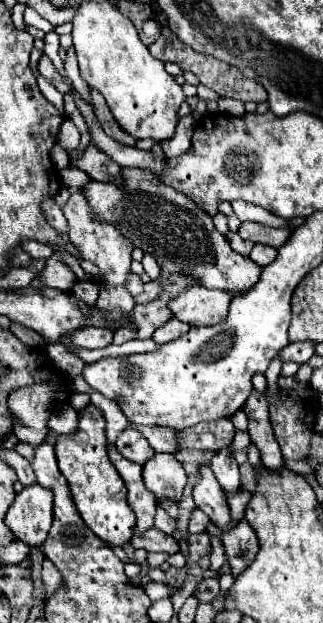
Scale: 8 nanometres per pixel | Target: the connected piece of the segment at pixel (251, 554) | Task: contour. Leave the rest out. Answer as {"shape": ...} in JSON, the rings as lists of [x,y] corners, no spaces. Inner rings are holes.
{"shape":[[[242,517],[240,523],[232,531],[220,533],[220,539],[224,543],[230,569],[234,573],[234,577],[236,577],[254,561],[254,557],[256,557],[256,553],[260,549],[258,537],[254,535],[254,529],[246,521],[246,517]]]}

